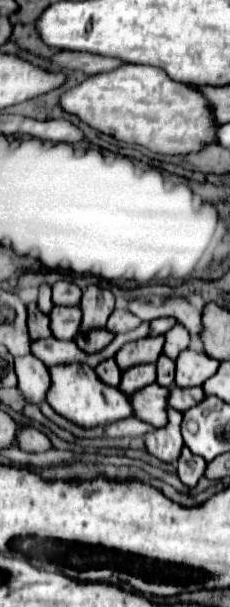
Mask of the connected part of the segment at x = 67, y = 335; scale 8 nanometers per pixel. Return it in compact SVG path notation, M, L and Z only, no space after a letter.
M54 305L50 311L50 329L56 339L74 339L74 335L80 329L80 307L62 307Z

